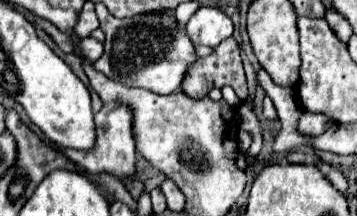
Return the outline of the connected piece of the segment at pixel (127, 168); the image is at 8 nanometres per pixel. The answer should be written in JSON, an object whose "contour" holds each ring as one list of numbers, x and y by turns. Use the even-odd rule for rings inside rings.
{"contour":[[104,103,104,107,96,113,94,121,96,121,96,143,94,143,94,147,92,147,90,151,64,149,64,147,56,147,56,149,60,149,70,161,74,161,76,165,80,165,82,169,86,169,86,171,90,171,90,173,94,173,94,175,98,175,98,173,102,173,102,171,112,173,112,175,116,175,118,179,132,175,132,173,134,173,134,163,136,163,136,157,134,157,136,141,134,141,134,121,132,121,132,111,130,111,130,107,128,107,126,103]]}

